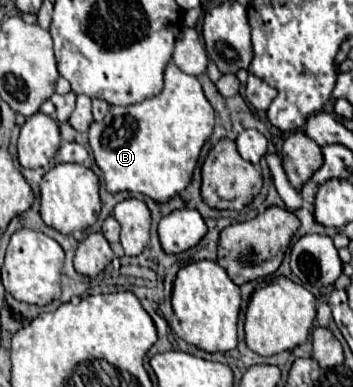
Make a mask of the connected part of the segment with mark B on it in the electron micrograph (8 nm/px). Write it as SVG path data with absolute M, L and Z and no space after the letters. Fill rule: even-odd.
M173 62L165 68L165 88L159 96L143 100L131 106L111 106L103 122L93 122L89 128L89 144L93 148L93 156L97 166L105 174L105 184L109 192L139 192L157 204L165 204L175 198L181 190L191 184L193 170L199 160L199 152L203 144L211 138L215 124L215 112L207 98L203 96L201 84L195 76L181 72Z

